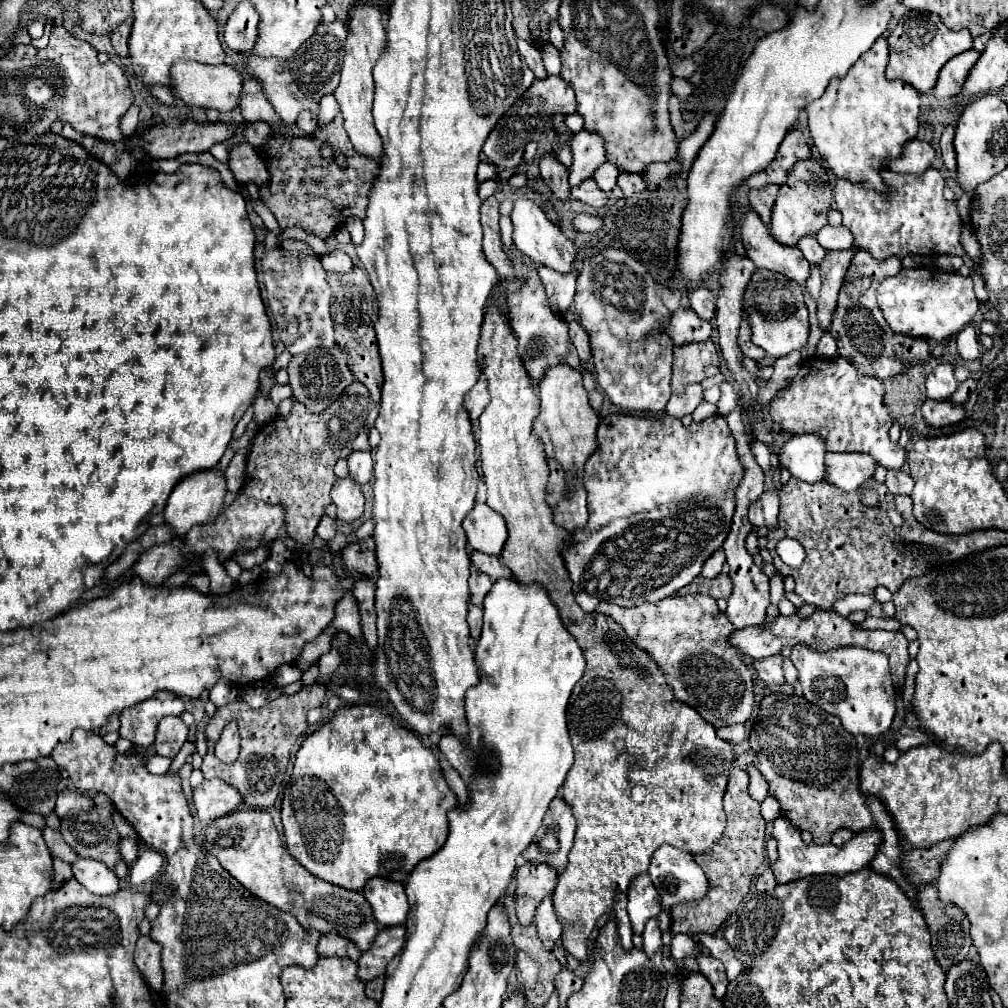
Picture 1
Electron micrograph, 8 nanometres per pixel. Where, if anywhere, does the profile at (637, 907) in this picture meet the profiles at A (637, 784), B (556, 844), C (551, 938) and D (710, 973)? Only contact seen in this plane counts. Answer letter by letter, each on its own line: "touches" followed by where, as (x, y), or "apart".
A: touches (633, 879)
B: apart
C: apart
D: apart

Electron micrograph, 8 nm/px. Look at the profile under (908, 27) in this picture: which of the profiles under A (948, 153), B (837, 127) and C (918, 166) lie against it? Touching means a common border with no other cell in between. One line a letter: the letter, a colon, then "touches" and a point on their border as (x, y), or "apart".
A: apart
B: touches (896, 79)
C: apart

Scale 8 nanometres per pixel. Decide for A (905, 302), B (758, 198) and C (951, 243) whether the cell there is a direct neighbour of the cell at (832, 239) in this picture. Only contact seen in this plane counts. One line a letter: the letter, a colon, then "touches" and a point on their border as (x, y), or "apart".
A: apart
B: apart
C: touches (851, 232)

